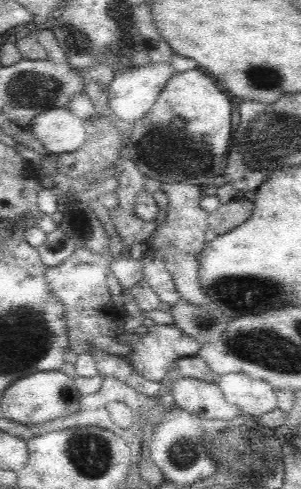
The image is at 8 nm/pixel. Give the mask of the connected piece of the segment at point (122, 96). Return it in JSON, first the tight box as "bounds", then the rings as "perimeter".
{"bounds":[108,60,176,122],"perimeter":[[[172,60],[168,62],[146,62],[142,66],[134,66],[134,68],[128,68],[120,74],[114,76],[110,88],[108,88],[108,100],[110,100],[110,108],[112,108],[112,114],[120,120],[126,120],[126,122],[136,122],[140,120],[156,102],[158,94],[162,92],[162,88],[166,86],[166,82],[176,74],[176,70],[172,68]]]}

